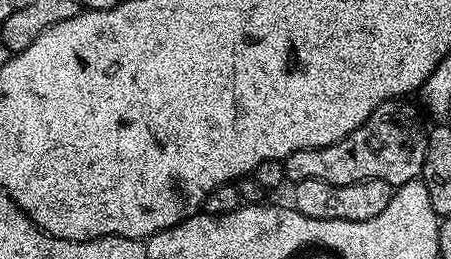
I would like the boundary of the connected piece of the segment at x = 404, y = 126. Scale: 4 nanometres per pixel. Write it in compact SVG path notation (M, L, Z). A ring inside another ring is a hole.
M390 100L379 104L359 128L343 140L323 148L303 148L283 160L285 176L290 183L299 180L327 180L327 184L355 184L363 180L387 180L394 188L420 179L425 159L427 126L417 115L418 107L409 100Z

